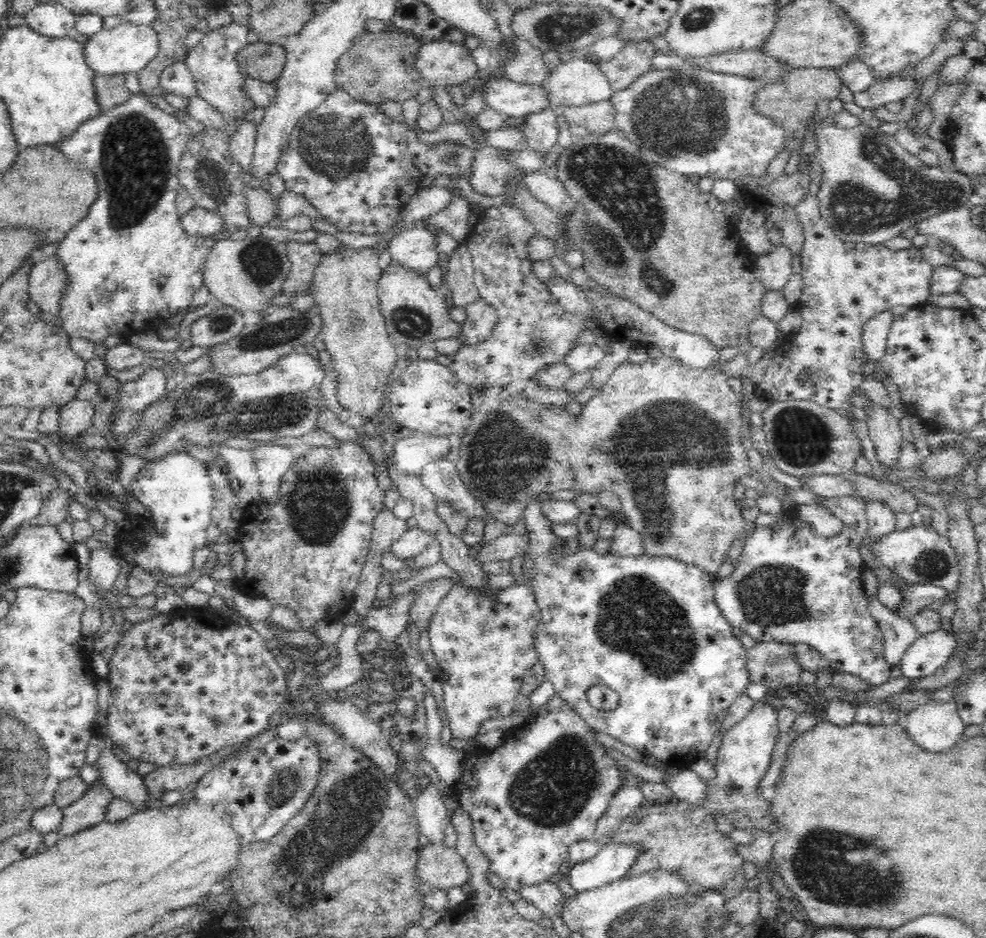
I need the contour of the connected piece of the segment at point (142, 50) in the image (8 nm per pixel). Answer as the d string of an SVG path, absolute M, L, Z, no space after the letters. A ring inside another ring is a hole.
M120 23L110 30L98 31L84 44L86 62L98 75L123 75L144 70L160 50L160 37L152 25Z

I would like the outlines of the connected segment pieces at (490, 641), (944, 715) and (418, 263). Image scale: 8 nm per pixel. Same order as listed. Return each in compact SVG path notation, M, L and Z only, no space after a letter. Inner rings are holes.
M457 582L442 597L431 616L428 632L440 667L438 680L452 738L473 738L486 720L517 710L524 676L540 662L534 645L540 622L540 605L530 584L514 582L505 590L484 591Z
M952 699L926 701L901 722L918 745L934 752L948 750L958 744L964 738L967 725Z
M421 225L406 228L383 247L390 256L390 264L402 263L406 267L427 273L438 262L438 235Z

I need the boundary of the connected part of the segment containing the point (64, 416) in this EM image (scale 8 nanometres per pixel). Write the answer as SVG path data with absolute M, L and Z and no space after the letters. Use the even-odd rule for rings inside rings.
M76 399L60 406L59 433L66 440L80 435L94 426L94 402L92 399Z

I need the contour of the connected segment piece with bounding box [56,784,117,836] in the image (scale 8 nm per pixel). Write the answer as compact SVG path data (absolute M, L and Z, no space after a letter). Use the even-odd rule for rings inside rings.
M106 784L92 786L75 804L63 808L64 823L56 831L67 836L106 821L110 804L116 798Z

